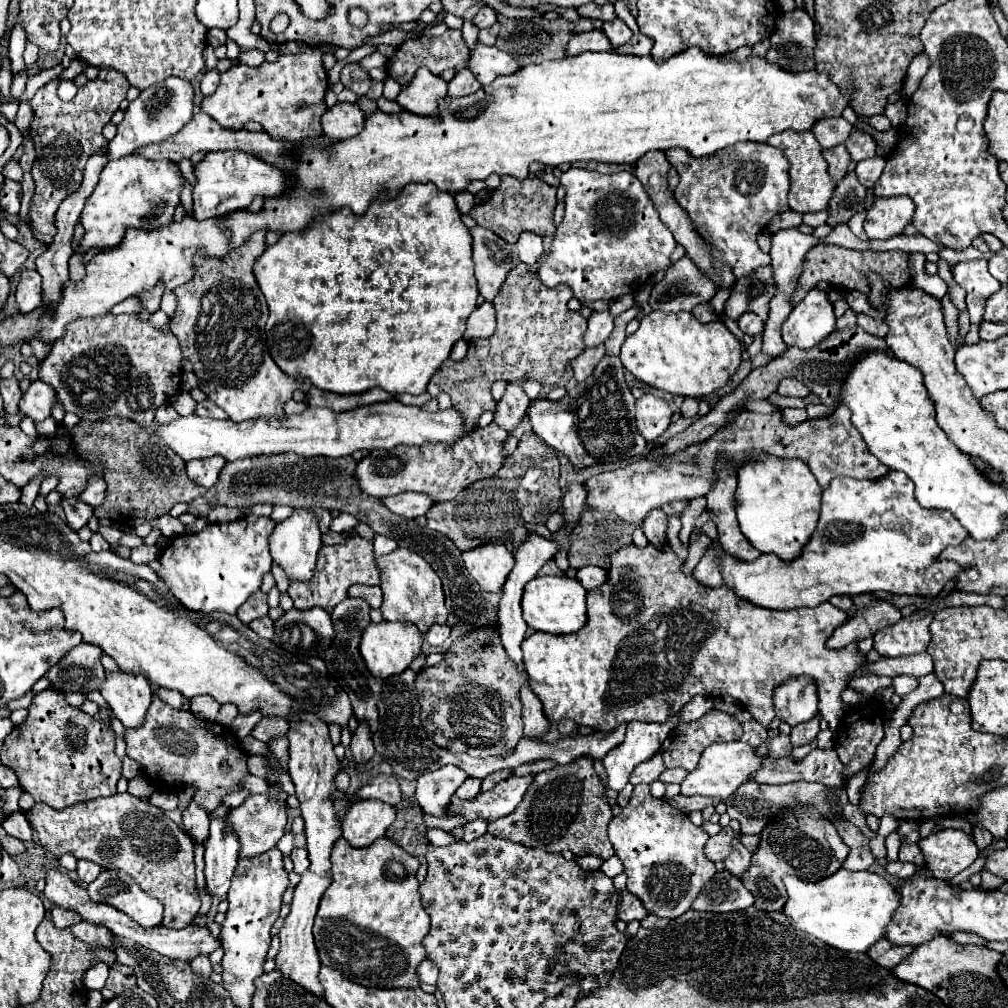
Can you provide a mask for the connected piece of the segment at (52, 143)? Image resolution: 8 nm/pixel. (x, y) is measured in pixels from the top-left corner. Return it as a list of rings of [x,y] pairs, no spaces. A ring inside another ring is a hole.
[[[120,74],[120,80],[104,80],[104,88],[80,88],[74,100],[64,102],[58,98],[56,86],[58,80],[50,80],[30,100],[30,106],[34,110],[30,138],[38,152],[38,158],[30,170],[36,182],[34,198],[30,204],[30,230],[34,234],[34,240],[46,246],[56,234],[54,216],[60,202],[78,190],[86,160],[100,148],[108,146],[108,140],[102,136],[102,128],[110,122],[112,114],[118,110],[130,88],[128,80]]]

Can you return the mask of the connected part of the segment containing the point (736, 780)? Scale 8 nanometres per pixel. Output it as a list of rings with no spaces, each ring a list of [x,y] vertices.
[[[738,740],[738,742],[716,742],[702,752],[698,766],[692,772],[688,772],[688,776],[682,780],[680,794],[682,796],[700,794],[700,796],[726,800],[740,784],[750,780],[750,776],[760,768],[760,764],[762,764],[762,758],[756,756],[756,752],[750,744],[746,744],[742,740]]]

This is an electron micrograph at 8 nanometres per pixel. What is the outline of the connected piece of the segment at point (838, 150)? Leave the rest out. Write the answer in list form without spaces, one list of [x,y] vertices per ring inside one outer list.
[[[838,144],[836,148],[828,148],[824,150],[824,160],[828,162],[828,172],[830,176],[834,176],[834,180],[842,180],[842,176],[846,174],[846,168],[850,164],[850,154],[846,150],[844,144]]]

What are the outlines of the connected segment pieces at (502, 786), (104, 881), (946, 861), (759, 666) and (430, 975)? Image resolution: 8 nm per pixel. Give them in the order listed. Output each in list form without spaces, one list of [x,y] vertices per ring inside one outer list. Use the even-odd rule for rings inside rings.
[[[510,776],[508,780],[498,782],[490,792],[478,794],[474,800],[460,800],[458,796],[452,796],[450,804],[450,816],[462,814],[468,820],[498,820],[502,816],[508,816],[518,808],[522,802],[524,792],[532,784],[532,776]]]
[[[102,870],[86,890],[94,902],[114,906],[144,928],[162,924],[162,904],[144,894],[138,884],[120,870]]]
[[[940,830],[918,840],[926,868],[940,880],[952,880],[976,858],[974,840],[962,830]]]
[[[628,544],[626,548],[620,548],[618,552],[614,552],[614,556],[610,556],[610,566],[608,566],[608,578],[606,584],[602,584],[602,588],[594,588],[586,594],[586,602],[588,602],[588,622],[584,624],[584,628],[580,628],[578,632],[572,634],[546,634],[546,632],[534,632],[532,636],[524,638],[522,642],[522,652],[524,652],[524,664],[526,664],[526,672],[530,676],[530,686],[532,690],[538,694],[538,698],[544,704],[544,714],[548,720],[562,720],[562,718],[570,718],[574,720],[578,726],[590,726],[596,732],[610,732],[614,728],[618,728],[618,724],[628,724],[632,720],[640,720],[640,722],[664,722],[668,720],[676,710],[682,710],[694,696],[702,694],[702,696],[732,696],[734,700],[740,702],[740,706],[744,710],[750,710],[754,720],[758,720],[764,728],[770,726],[770,722],[774,720],[774,704],[772,704],[772,694],[774,688],[782,682],[786,682],[792,676],[800,676],[800,674],[808,674],[816,680],[818,684],[818,698],[820,698],[820,714],[822,718],[830,724],[832,730],[838,728],[840,720],[842,720],[842,692],[848,686],[846,682],[850,680],[850,676],[866,662],[866,656],[862,652],[858,652],[856,642],[842,648],[842,650],[830,650],[826,646],[826,640],[830,638],[830,634],[834,632],[834,628],[838,628],[840,624],[844,624],[846,620],[846,612],[838,610],[836,606],[832,606],[830,602],[820,604],[818,608],[798,608],[794,612],[774,612],[768,608],[760,608],[756,604],[750,604],[748,600],[742,600],[740,596],[734,596],[734,592],[730,592],[730,588],[726,588],[726,584],[718,586],[718,588],[706,588],[702,584],[698,584],[698,580],[694,580],[692,574],[684,574],[682,572],[682,564],[684,560],[680,560],[674,550],[668,546],[666,552],[662,552],[660,548],[652,548],[652,544],[638,548],[636,544]]]
[[[422,960],[422,962],[420,962],[420,966],[416,968],[416,972],[418,972],[420,982],[424,982],[424,984],[436,984],[438,968],[436,968],[430,960]]]

